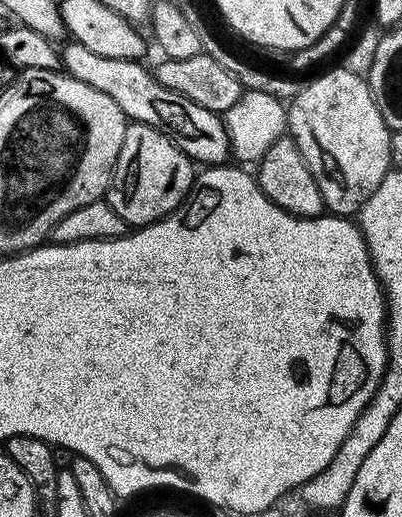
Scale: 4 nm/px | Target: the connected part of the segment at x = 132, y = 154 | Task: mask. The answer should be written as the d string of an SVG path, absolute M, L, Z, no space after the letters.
M128 122L105 198L132 228L148 227L184 206L195 185L196 174L196 164L168 135L144 123Z

